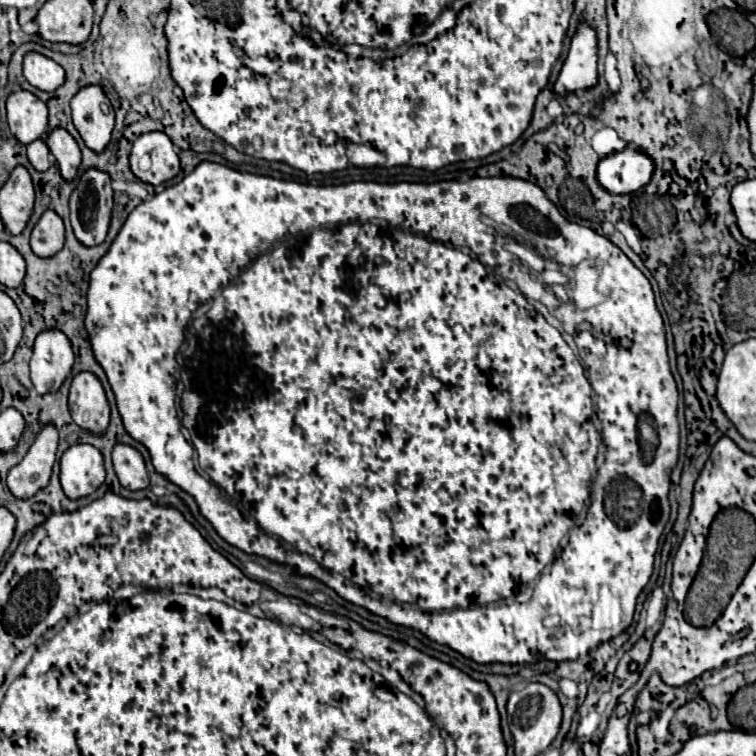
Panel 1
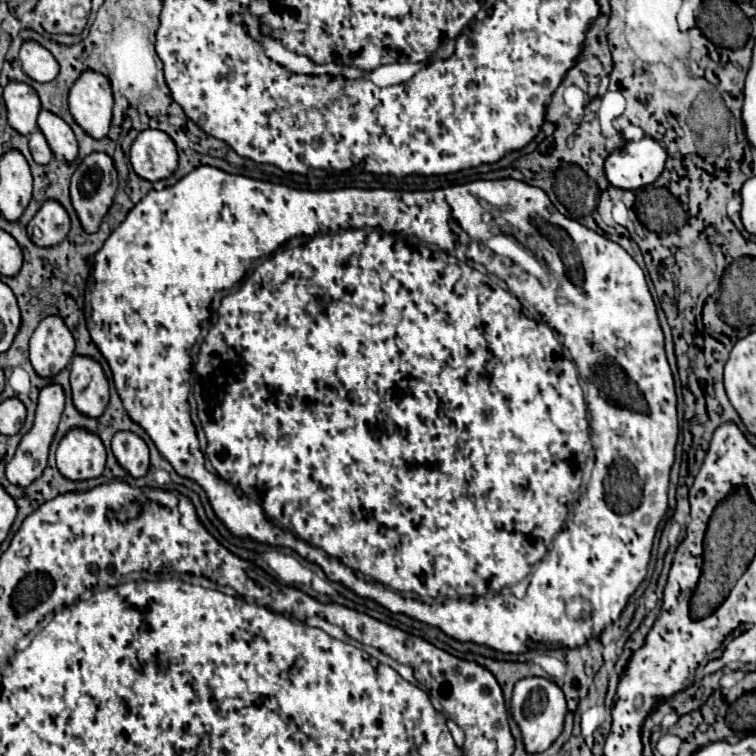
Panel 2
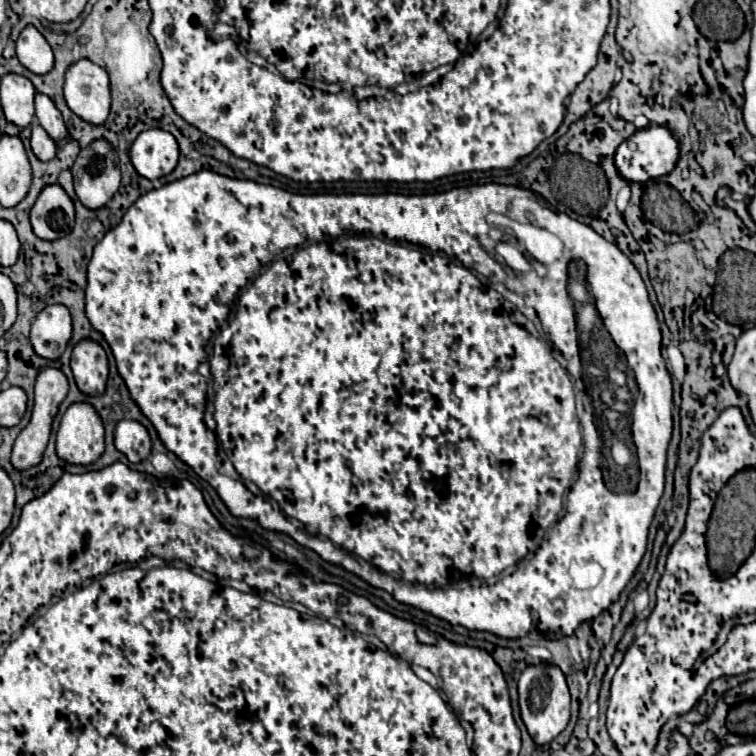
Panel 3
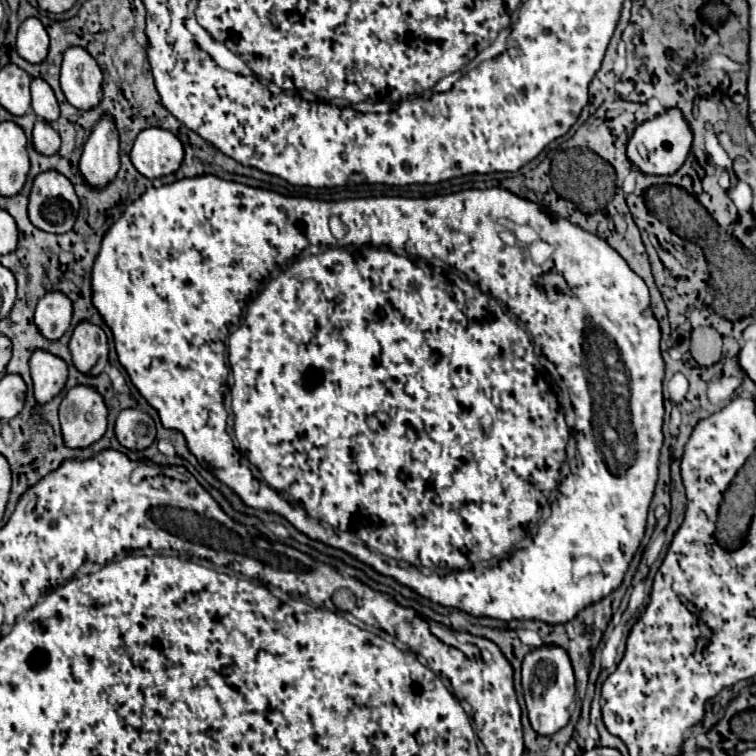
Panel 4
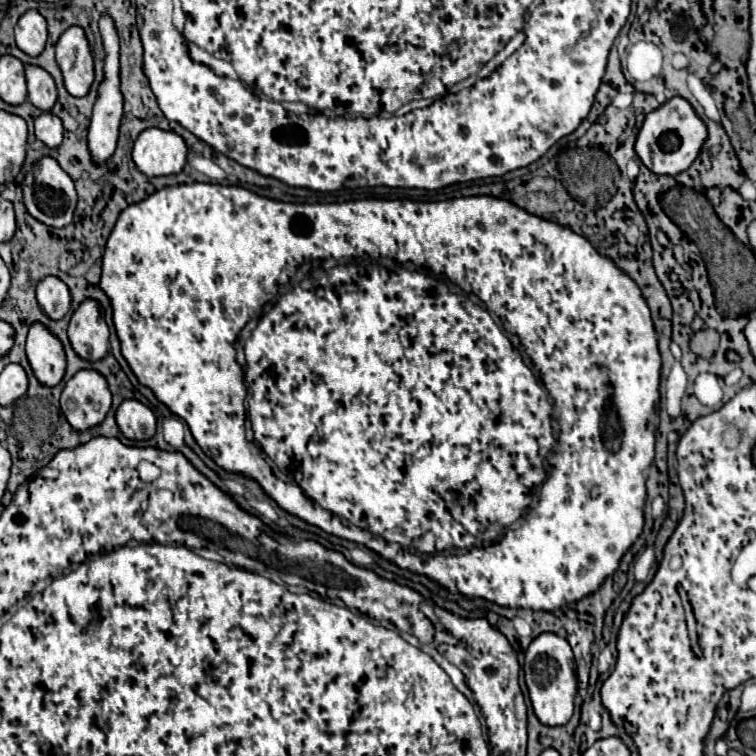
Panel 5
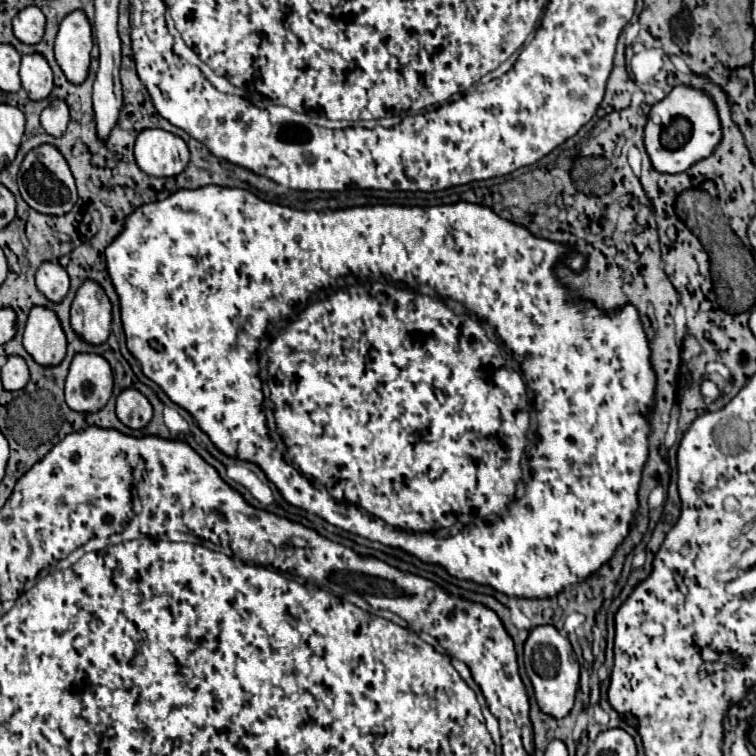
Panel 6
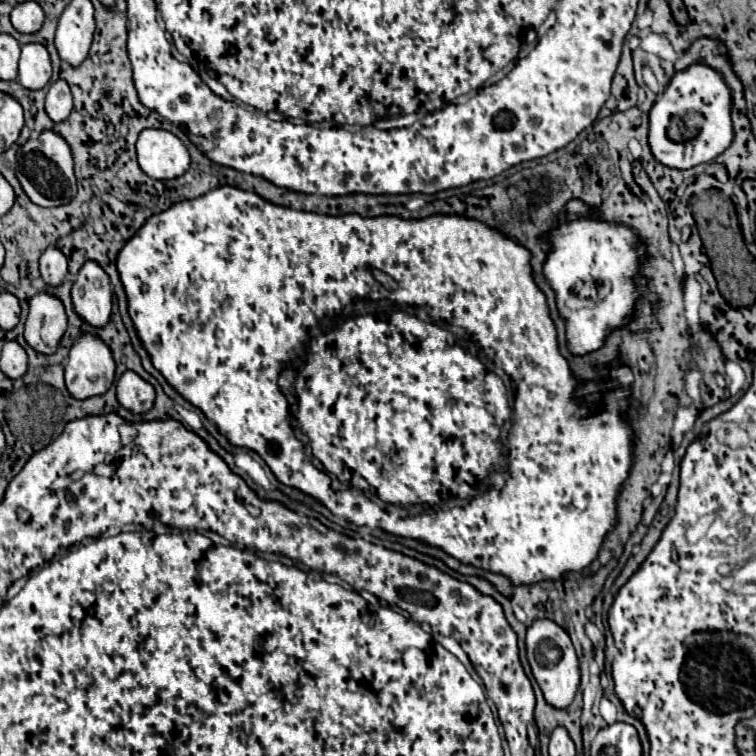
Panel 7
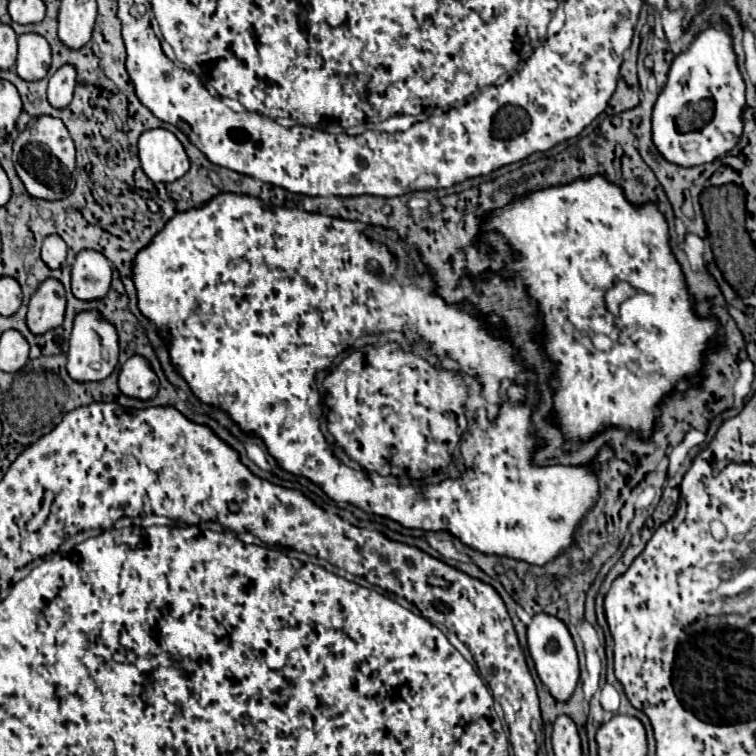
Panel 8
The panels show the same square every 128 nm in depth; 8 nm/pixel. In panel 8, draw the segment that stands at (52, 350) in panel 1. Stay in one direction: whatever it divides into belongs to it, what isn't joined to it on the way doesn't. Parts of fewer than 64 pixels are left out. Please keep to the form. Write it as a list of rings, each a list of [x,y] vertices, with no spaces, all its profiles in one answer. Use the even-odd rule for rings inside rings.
[[[48,236],[42,244],[42,260],[50,270],[60,268],[66,262],[66,244],[60,236]]]

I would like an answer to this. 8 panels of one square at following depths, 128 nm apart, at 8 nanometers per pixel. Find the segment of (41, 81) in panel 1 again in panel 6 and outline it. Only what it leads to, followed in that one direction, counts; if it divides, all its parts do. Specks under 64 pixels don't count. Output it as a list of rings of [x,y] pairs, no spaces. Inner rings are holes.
[[[26,6],[14,18],[14,36],[24,44],[38,44],[44,36],[46,18],[38,6]]]

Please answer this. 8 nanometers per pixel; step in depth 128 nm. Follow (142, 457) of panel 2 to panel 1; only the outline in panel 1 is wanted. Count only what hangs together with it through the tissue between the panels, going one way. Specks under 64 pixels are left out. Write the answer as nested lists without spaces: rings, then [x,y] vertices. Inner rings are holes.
[[[116,444],[112,452],[112,462],[114,462],[118,480],[126,490],[136,492],[136,490],[146,490],[150,486],[144,458],[136,448]]]

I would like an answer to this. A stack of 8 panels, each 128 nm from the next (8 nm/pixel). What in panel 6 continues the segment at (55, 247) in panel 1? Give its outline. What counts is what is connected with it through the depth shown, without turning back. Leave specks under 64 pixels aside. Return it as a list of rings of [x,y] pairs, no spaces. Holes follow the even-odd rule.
[[[38,146],[32,152],[26,154],[20,174],[18,174],[18,188],[24,198],[24,202],[34,208],[40,214],[52,214],[52,216],[64,216],[72,210],[76,204],[76,184],[72,178],[72,172],[64,160],[64,156],[54,146]]]

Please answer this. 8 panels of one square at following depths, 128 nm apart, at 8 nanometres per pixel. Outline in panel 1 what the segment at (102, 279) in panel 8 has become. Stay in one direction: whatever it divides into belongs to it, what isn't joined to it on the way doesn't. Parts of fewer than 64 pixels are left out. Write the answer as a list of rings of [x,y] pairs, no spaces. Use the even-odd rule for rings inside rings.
[[[80,372],[74,376],[68,398],[72,420],[86,432],[100,436],[110,424],[110,408],[104,388],[96,376],[90,372]]]

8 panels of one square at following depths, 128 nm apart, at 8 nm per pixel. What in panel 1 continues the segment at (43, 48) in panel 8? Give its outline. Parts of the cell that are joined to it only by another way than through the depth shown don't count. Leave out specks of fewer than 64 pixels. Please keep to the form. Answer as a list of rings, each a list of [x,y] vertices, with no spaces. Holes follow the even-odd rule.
[[[56,128],[48,134],[46,144],[56,158],[56,164],[58,164],[62,178],[66,182],[74,180],[78,166],[80,166],[80,148],[78,148],[76,140],[64,128]]]

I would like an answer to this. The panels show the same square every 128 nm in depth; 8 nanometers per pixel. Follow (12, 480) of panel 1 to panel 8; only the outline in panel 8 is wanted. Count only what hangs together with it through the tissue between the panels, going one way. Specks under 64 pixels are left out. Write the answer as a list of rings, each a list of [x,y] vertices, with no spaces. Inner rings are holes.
[[[46,280],[40,288],[32,294],[28,304],[28,328],[32,334],[40,336],[52,328],[58,328],[64,322],[64,288],[58,280]]]

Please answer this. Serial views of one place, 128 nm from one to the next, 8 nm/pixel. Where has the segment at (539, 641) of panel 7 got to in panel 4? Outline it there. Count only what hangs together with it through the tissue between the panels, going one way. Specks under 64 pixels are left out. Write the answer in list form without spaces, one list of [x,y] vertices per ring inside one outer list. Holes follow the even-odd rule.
[[[540,646],[526,654],[522,662],[522,690],[528,708],[528,720],[536,734],[552,736],[570,720],[570,704],[574,700],[574,672],[568,654],[558,646]]]

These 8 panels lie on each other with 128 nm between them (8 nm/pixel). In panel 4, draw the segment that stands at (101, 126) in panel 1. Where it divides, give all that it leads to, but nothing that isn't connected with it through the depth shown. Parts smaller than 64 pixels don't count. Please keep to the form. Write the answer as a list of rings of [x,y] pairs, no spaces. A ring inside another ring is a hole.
[[[84,48],[64,52],[60,84],[66,100],[78,110],[92,110],[102,102],[102,70]]]

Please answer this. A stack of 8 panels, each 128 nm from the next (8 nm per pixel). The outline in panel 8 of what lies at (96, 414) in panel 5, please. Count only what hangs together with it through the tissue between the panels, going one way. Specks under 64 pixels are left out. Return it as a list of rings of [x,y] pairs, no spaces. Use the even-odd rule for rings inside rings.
[[[82,312],[74,320],[72,336],[70,336],[70,350],[68,350],[68,364],[66,370],[74,382],[100,382],[106,380],[118,364],[118,340],[116,330],[112,324],[104,324],[96,312]]]

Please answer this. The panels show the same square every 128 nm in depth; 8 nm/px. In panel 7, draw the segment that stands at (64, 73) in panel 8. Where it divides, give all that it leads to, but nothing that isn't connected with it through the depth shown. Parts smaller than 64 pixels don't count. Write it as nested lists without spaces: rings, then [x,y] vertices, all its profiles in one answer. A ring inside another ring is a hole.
[[[58,80],[50,86],[48,96],[46,96],[46,114],[50,116],[52,122],[60,124],[70,116],[72,110],[72,94],[70,88],[64,80]]]

